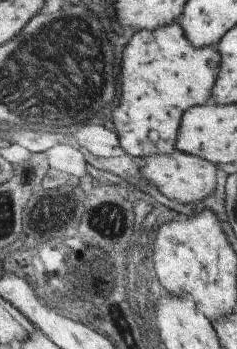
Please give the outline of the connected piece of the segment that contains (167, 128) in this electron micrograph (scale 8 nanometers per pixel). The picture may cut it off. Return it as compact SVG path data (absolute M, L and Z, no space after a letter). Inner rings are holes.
M178 20L174 22L155 32L135 32L123 50L121 98L111 116L122 149L140 160L153 155L173 154L183 110L209 100L219 72L221 58L218 51L213 50L215 46L191 46L183 36ZM145 132L149 132L149 136L145 136Z

